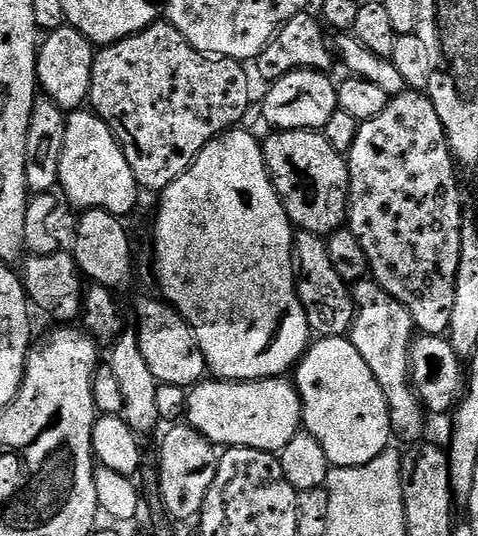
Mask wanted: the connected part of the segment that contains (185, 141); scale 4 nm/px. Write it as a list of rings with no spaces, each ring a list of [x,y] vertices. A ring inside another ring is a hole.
[[[156,21],[144,31],[139,31],[136,35],[131,35],[119,43],[111,43],[109,46],[102,48],[95,56],[95,64],[91,66],[91,97],[90,106],[95,114],[100,115],[110,125],[111,132],[117,137],[117,141],[123,147],[125,157],[129,161],[129,169],[133,169],[135,179],[139,182],[140,188],[147,187],[154,193],[161,193],[173,181],[180,179],[193,165],[193,161],[201,153],[201,149],[210,139],[215,139],[223,132],[232,130],[247,115],[247,110],[251,107],[251,79],[247,76],[247,71],[242,62],[237,59],[220,59],[210,55],[203,55],[175,27],[166,21]]]

